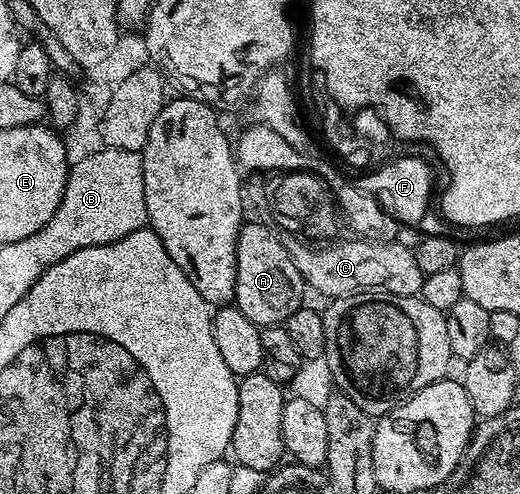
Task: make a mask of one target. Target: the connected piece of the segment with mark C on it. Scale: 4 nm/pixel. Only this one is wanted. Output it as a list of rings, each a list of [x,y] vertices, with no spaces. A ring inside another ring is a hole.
[[[396,240],[393,242],[338,241],[314,244],[318,246],[309,246],[306,242],[289,243],[292,260],[296,268],[300,268],[300,276],[313,293],[315,290],[316,293],[323,294],[326,300],[333,300],[371,292],[414,296],[421,291],[424,275],[420,272],[420,264],[416,264],[416,256],[411,247],[401,246]]]

